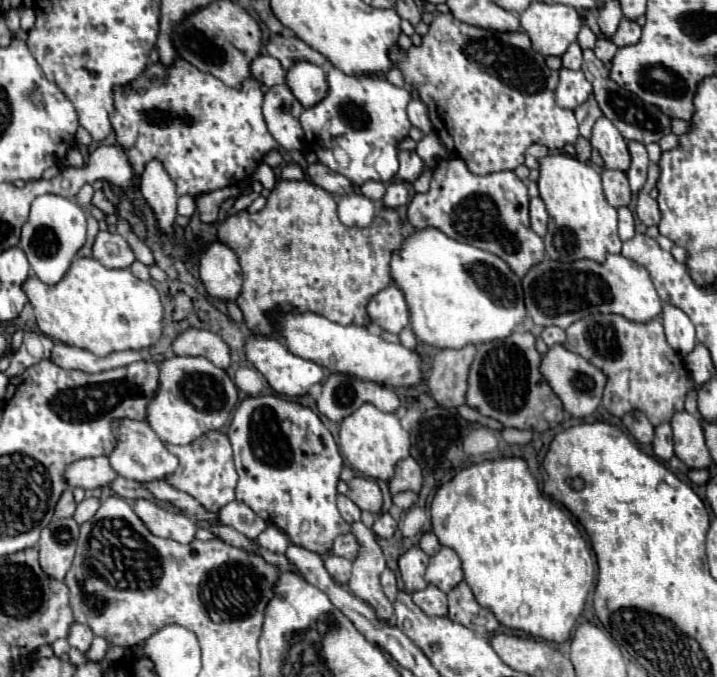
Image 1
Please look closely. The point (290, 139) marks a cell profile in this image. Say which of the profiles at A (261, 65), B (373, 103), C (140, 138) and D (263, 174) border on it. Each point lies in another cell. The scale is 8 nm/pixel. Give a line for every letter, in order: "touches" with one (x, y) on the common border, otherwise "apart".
A: touches (276, 84)
B: touches (302, 128)
C: touches (266, 124)
D: apart

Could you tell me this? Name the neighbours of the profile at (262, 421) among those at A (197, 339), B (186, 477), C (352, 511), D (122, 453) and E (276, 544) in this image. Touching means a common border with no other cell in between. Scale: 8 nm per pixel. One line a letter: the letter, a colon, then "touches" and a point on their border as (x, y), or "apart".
A: apart
B: touches (233, 463)
C: touches (339, 511)
D: apart
E: touches (280, 529)

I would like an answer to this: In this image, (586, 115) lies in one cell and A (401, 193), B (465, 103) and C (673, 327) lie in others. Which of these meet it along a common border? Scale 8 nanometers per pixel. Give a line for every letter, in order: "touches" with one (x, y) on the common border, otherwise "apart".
A: apart
B: touches (577, 122)
C: apart

